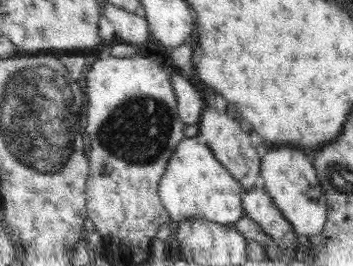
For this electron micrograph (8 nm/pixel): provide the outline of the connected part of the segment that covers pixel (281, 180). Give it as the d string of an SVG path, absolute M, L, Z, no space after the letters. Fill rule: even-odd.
M296 146L270 147L270 151L264 154L261 177L268 194L274 198L280 212L292 222L297 235L308 238L324 230L328 221L327 195L313 160L308 159L307 150L296 149Z

